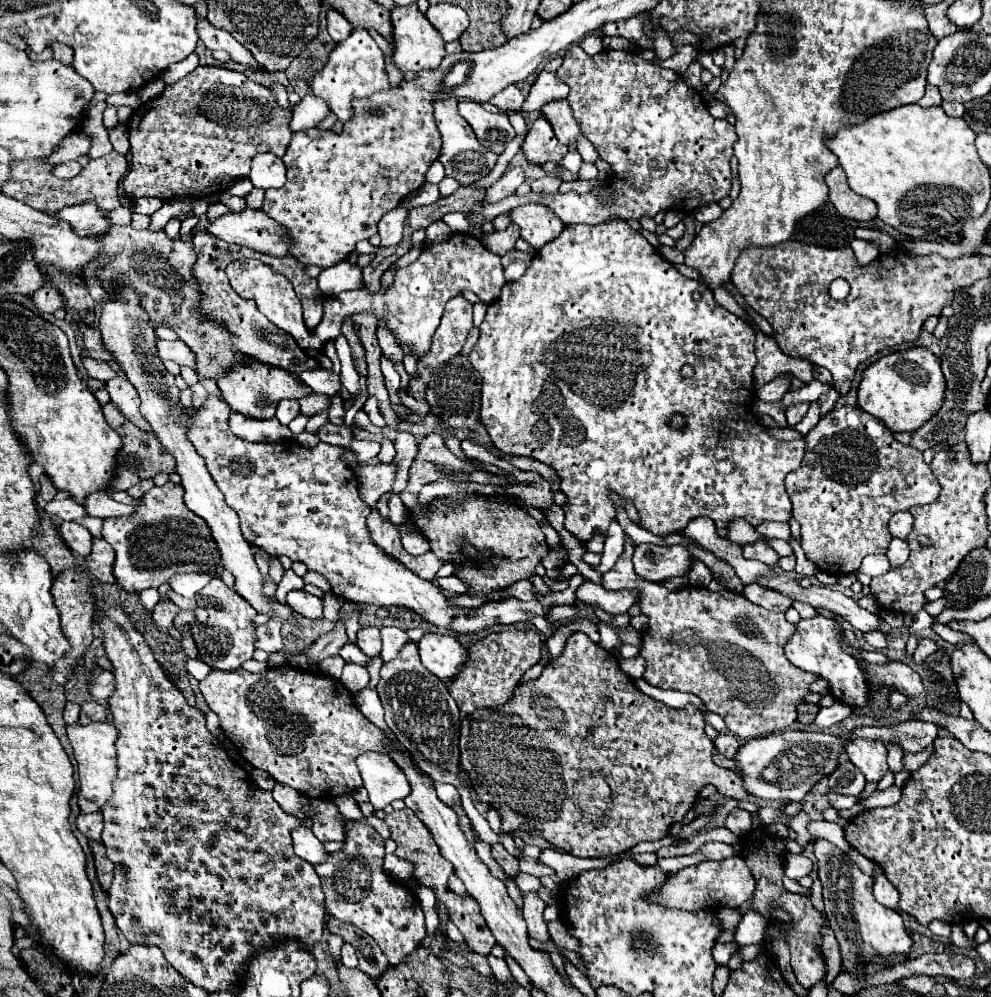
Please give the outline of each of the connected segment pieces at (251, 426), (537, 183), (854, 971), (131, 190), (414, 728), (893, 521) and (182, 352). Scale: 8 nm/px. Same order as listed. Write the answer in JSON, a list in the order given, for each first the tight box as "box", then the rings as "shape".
[{"box":[229,413,291,443],"shape":[[[233,413],[229,419],[229,427],[237,437],[241,437],[245,441],[253,441],[253,443],[257,443],[257,441],[273,443],[273,441],[291,437],[291,431],[287,427],[283,427],[277,417],[249,419],[241,413]]]},{"box":[531,176,563,195],"shape":[[[545,176],[543,178],[535,179],[535,181],[531,183],[531,189],[540,195],[552,195],[558,191],[562,182],[563,180],[560,177]]]},{"box":[813,839,911,977],"shape":[[[815,839],[813,843],[813,853],[817,859],[817,875],[823,885],[823,903],[825,903],[825,913],[827,921],[835,931],[835,937],[841,945],[841,959],[843,959],[843,969],[849,971],[851,975],[857,977],[867,977],[881,967],[857,967],[857,959],[873,959],[873,955],[899,955],[899,953],[909,953],[911,951],[911,937],[903,927],[903,919],[897,911],[881,907],[875,897],[873,897],[873,877],[867,877],[861,873],[861,869],[833,843],[827,839]]]},{"box":[123,67,293,201],"shape":[[[197,67],[195,71],[191,71],[189,75],[185,75],[183,79],[179,79],[177,83],[173,85],[165,85],[165,91],[149,101],[149,103],[143,103],[139,109],[133,111],[131,115],[131,121],[129,121],[129,153],[131,153],[131,163],[129,163],[129,173],[125,175],[123,179],[123,191],[127,193],[129,199],[139,199],[139,197],[159,197],[163,201],[167,199],[173,199],[173,197],[191,197],[191,199],[197,199],[197,197],[213,197],[213,195],[221,195],[223,191],[227,191],[227,187],[241,179],[241,177],[247,177],[249,175],[249,169],[251,169],[251,159],[257,155],[257,153],[273,153],[277,157],[283,157],[285,155],[285,147],[289,143],[289,139],[293,137],[293,133],[289,131],[289,121],[291,121],[291,109],[289,107],[281,107],[277,105],[277,97],[273,95],[271,89],[251,81],[247,75],[239,73],[239,71],[231,71],[231,69],[223,69],[223,67]]]},{"box":[377,643,475,807],"shape":[[[415,643],[403,645],[399,655],[391,661],[385,661],[381,667],[381,679],[377,683],[377,691],[385,709],[385,721],[389,729],[397,735],[397,741],[407,747],[413,755],[417,767],[433,779],[433,783],[449,783],[453,785],[463,801],[463,807],[475,807],[471,801],[469,787],[459,779],[459,725],[463,713],[457,703],[451,703],[451,695],[447,685],[441,683],[433,673],[429,673],[419,661],[419,649]]]},{"box":[889,511,913,539],"shape":[[[909,511],[895,513],[895,515],[889,519],[889,531],[891,531],[891,535],[897,537],[897,539],[907,539],[911,527],[913,527],[913,517],[909,515]]]},{"box":[157,341,197,369],"shape":[[[157,341],[157,349],[159,349],[159,355],[163,361],[169,359],[169,361],[175,361],[179,365],[197,369],[195,355],[191,353],[191,349],[183,341]]]}]

